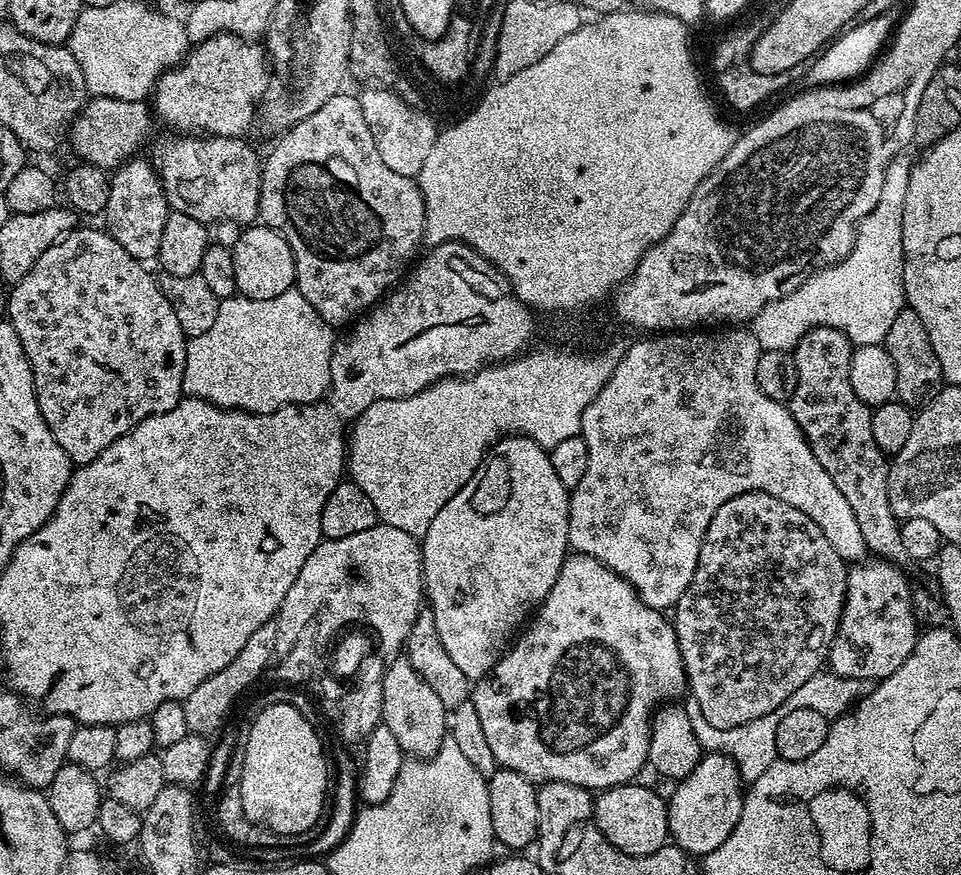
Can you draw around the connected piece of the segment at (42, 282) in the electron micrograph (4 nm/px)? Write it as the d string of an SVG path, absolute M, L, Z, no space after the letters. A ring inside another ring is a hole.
M79 228L50 246L14 285L6 313L28 355L42 418L76 466L89 464L138 422L170 410L182 399L188 345L157 277L126 254L107 231Z

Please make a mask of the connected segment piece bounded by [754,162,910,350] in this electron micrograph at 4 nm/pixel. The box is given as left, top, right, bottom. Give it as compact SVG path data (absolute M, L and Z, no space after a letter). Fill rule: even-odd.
M900 163L889 167L878 206L860 220L856 243L845 260L813 271L788 296L770 302L756 315L754 331L761 349L795 349L811 328L837 328L856 346L884 343L890 322L906 307L902 218L910 168Z

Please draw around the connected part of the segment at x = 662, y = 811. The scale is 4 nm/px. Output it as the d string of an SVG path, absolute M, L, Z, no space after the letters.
M641 782L619 784L613 788L603 789L595 797L592 806L592 819L598 830L618 850L631 856L649 856L654 850L669 843L668 805L665 797L660 797L652 788Z

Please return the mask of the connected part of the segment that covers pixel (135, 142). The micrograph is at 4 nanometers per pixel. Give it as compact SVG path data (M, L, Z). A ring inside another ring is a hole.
M98 96L92 99L89 99L85 109L83 112L77 115L76 119L71 121L70 124L70 133L72 132L72 148L77 152L81 157L79 158L85 164L93 164L94 166L98 166L99 168L103 168L105 170L115 170L120 167L121 164L133 159L137 155L136 152L140 148L140 143L143 142L144 139L148 136L148 112L150 116L150 108L147 103L138 101L138 100L115 100L114 98L110 98L109 96Z

